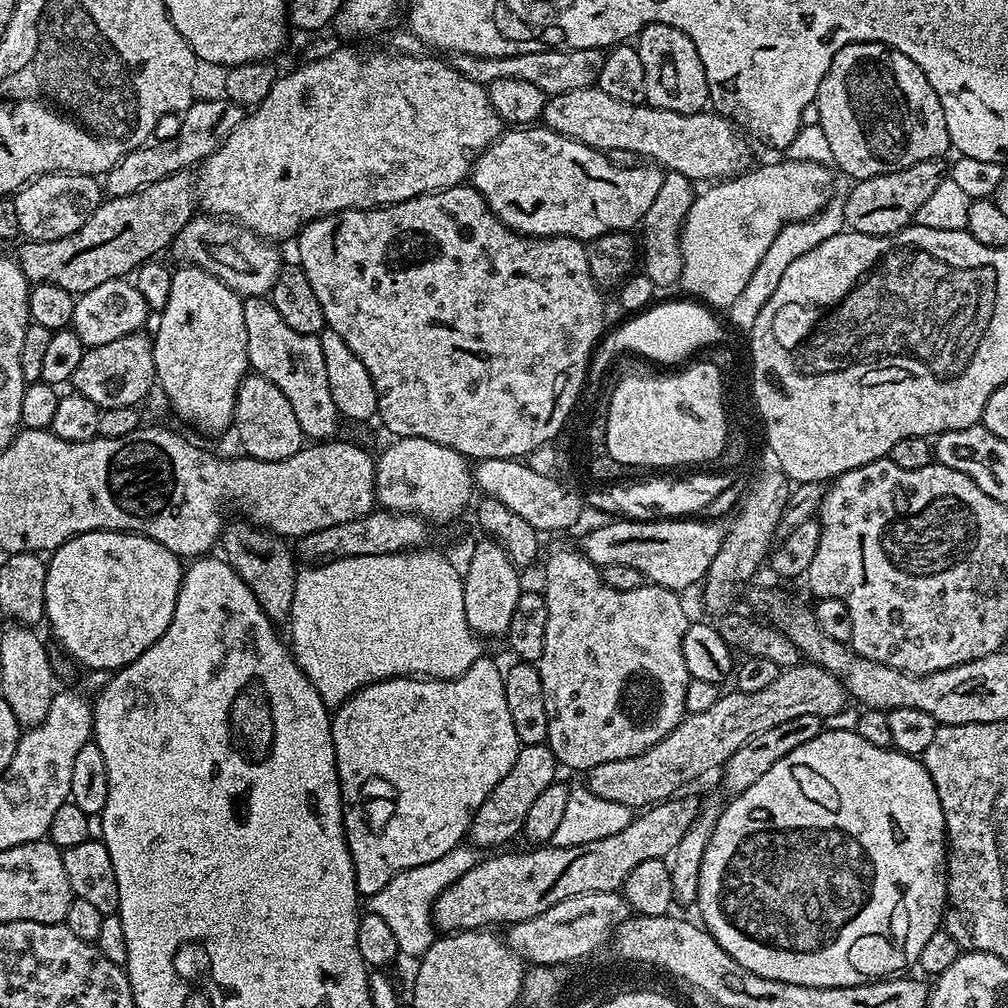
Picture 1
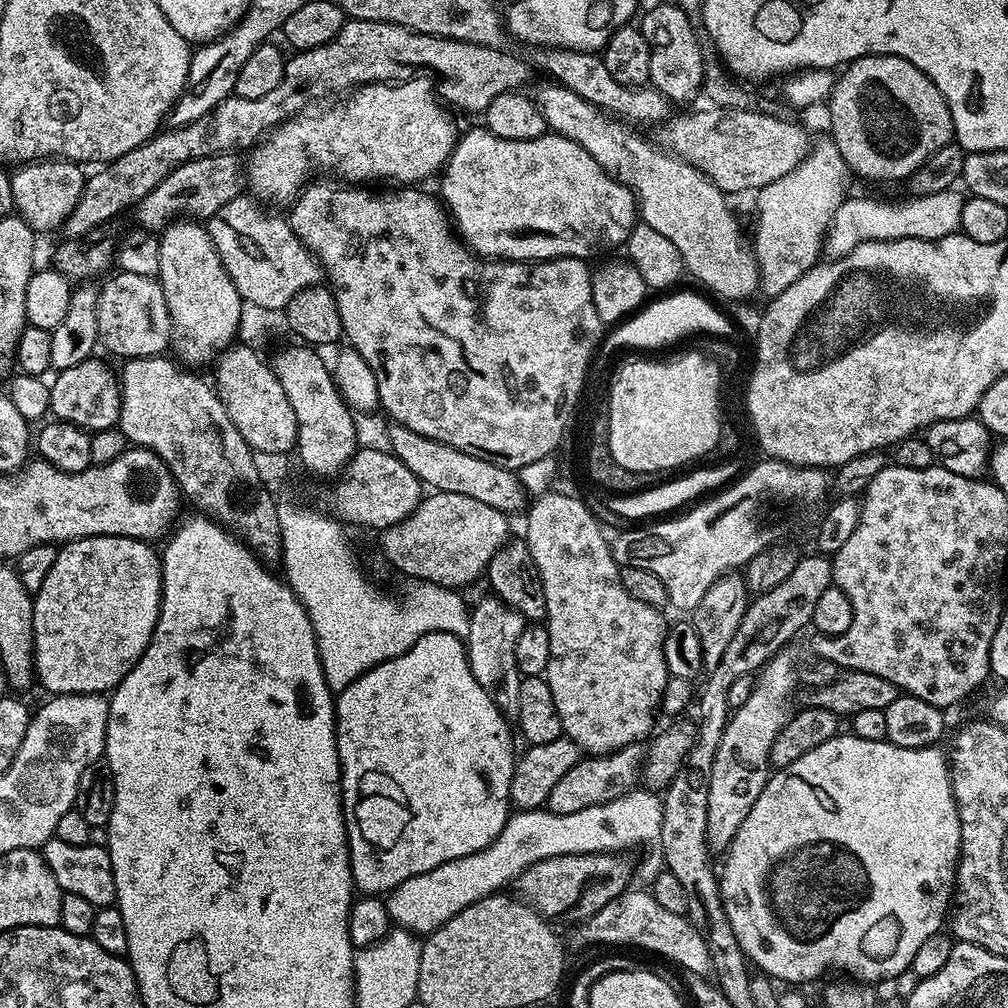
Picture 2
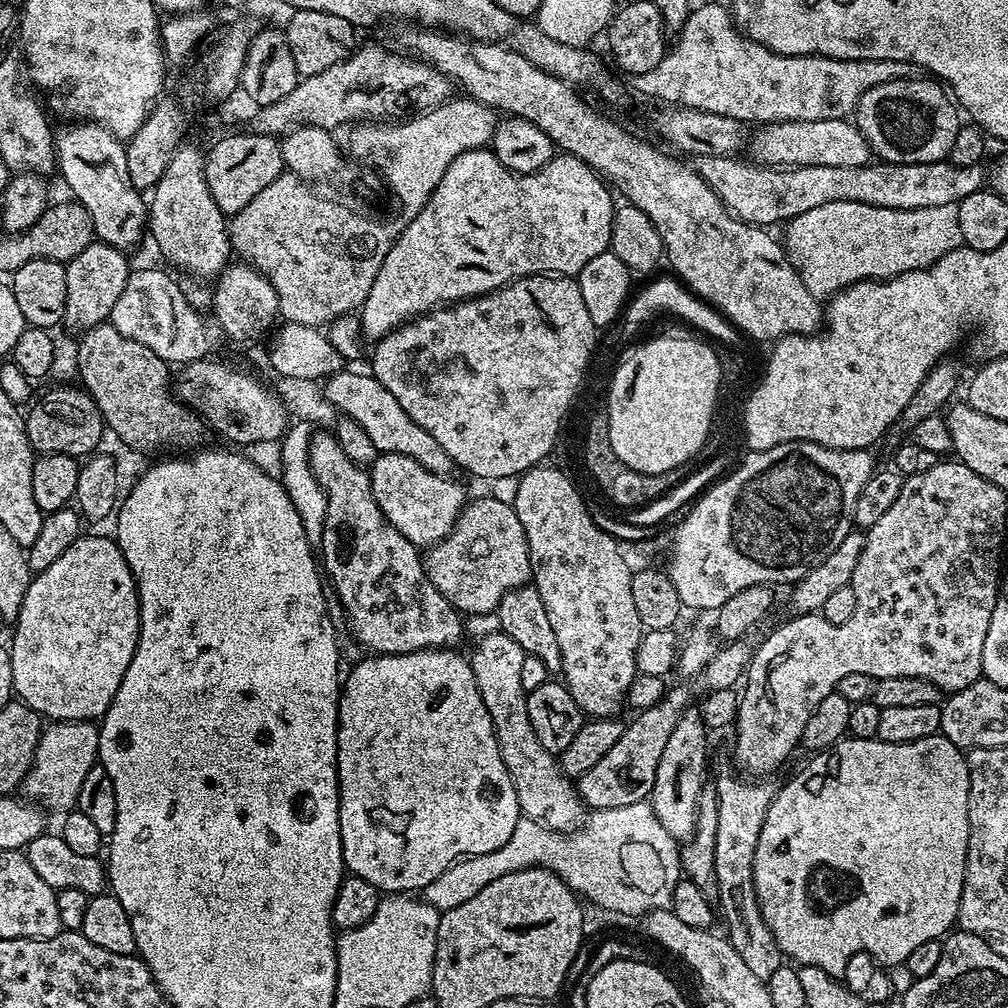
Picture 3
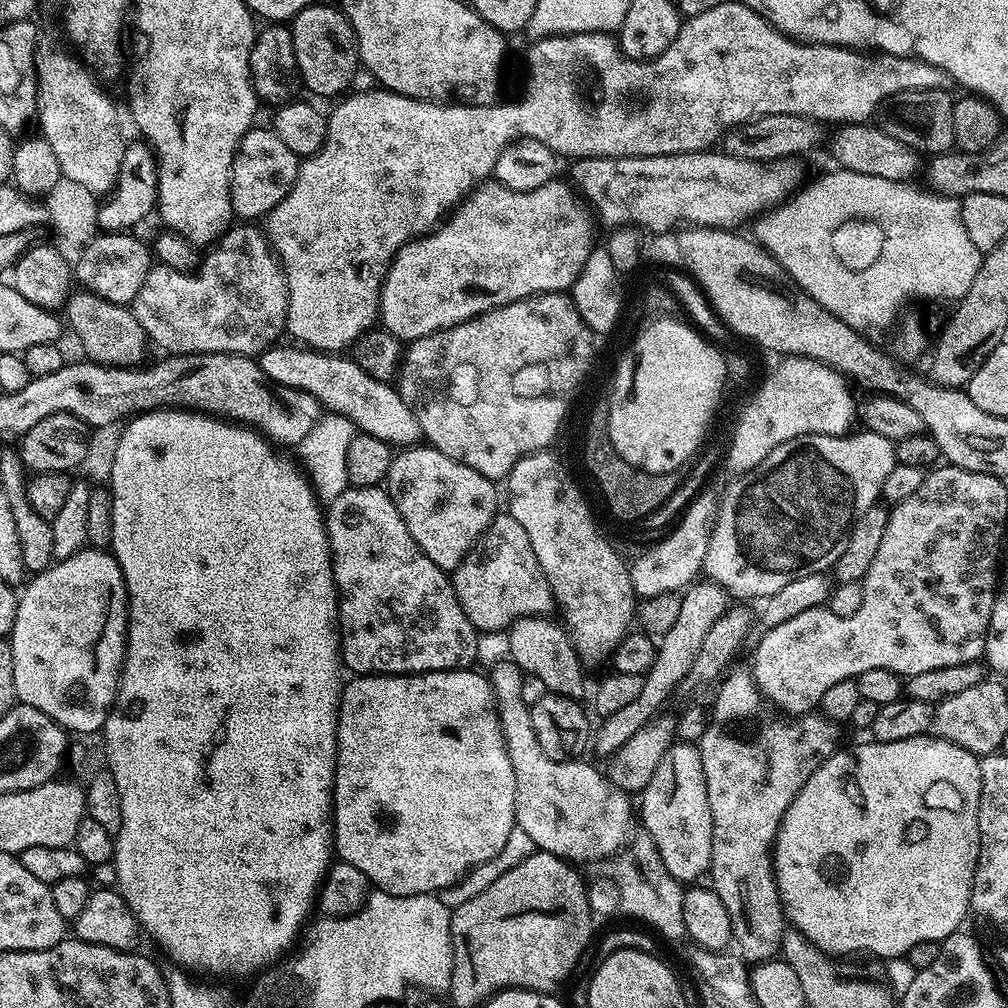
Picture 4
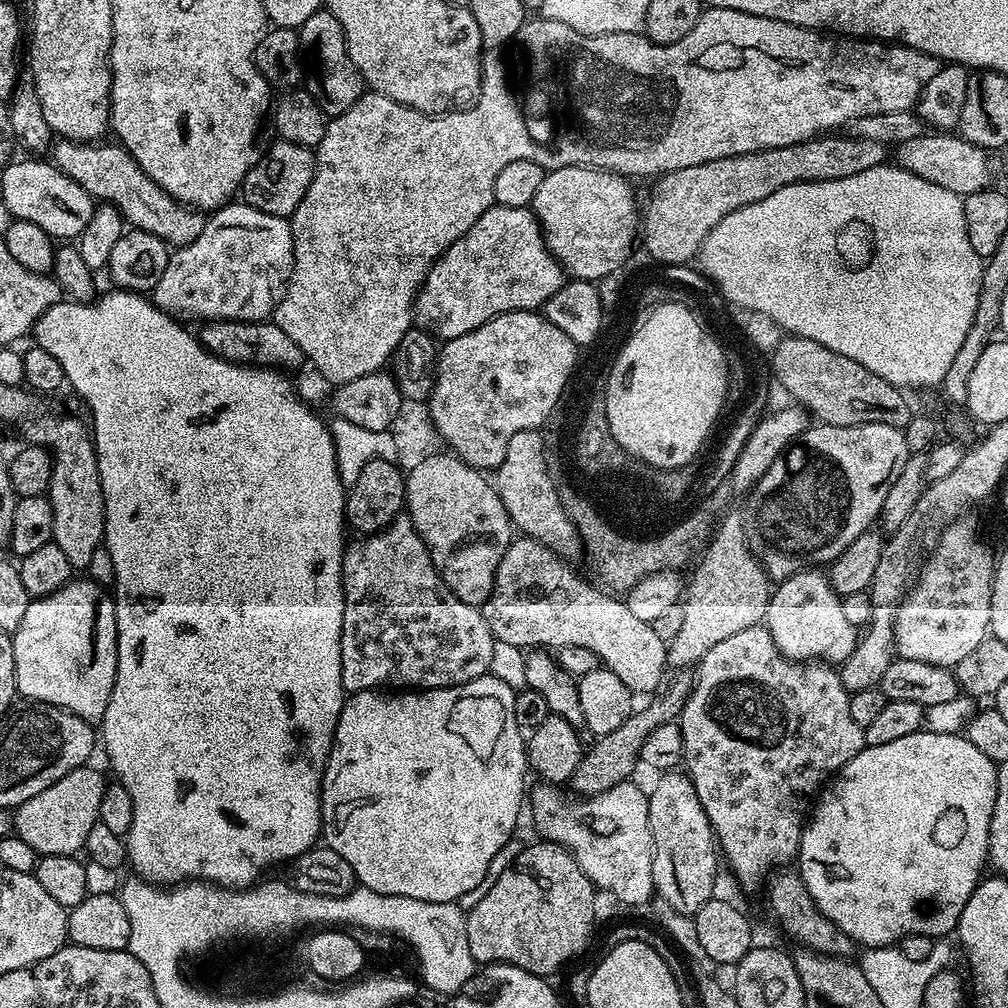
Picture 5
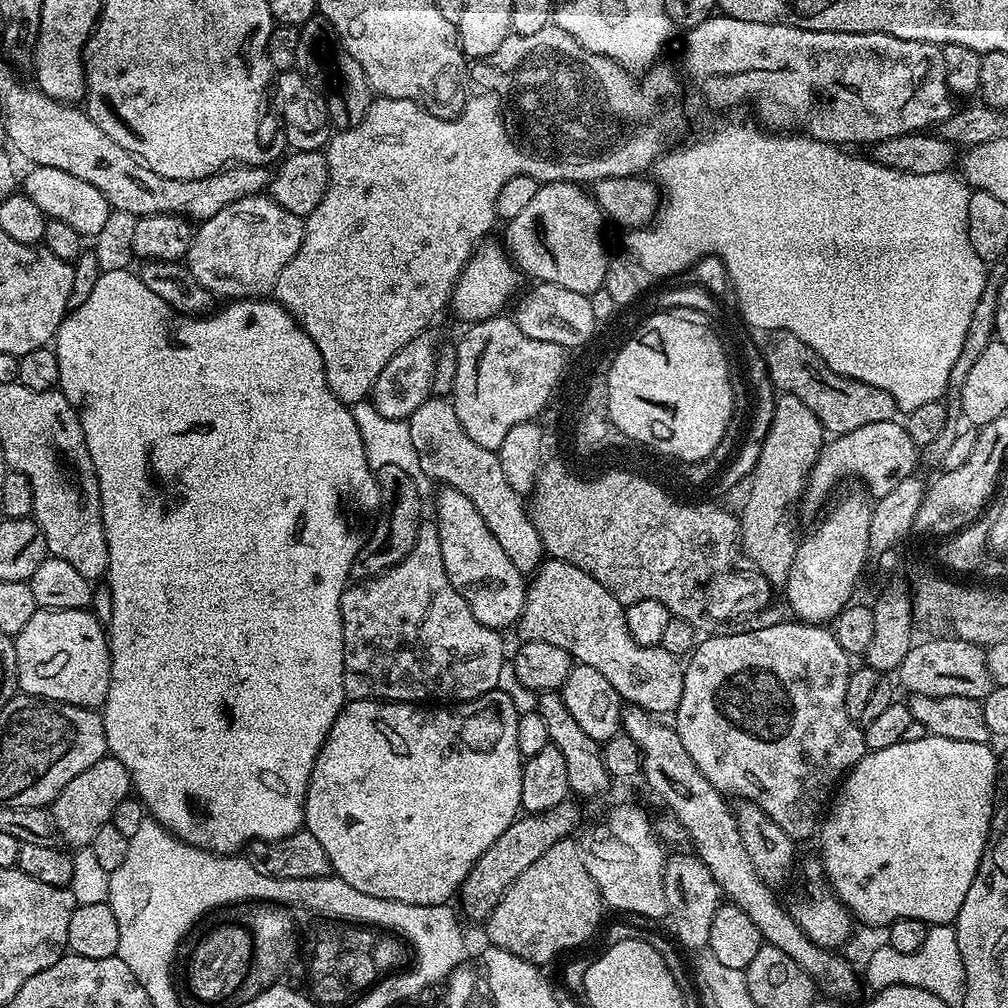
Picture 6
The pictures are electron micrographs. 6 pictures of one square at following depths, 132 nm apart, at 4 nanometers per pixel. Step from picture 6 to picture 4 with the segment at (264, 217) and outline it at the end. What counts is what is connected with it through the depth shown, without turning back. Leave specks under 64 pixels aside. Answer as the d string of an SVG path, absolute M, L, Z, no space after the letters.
M248 222L229 227L211 250L205 251L198 270L176 272L157 263L146 274L142 290L132 299L131 310L138 318L145 337L168 354L185 356L199 352L233 352L239 356L259 357L273 347L286 332L288 323L288 283L267 235Z

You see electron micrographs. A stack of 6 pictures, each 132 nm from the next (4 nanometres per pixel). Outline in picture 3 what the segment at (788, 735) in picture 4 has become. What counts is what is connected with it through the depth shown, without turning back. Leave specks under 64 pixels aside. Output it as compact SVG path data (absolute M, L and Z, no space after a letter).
M743 775L720 776L714 781L718 798L718 834L714 834L714 874L718 886L718 908L724 911L724 924L728 927L726 939L738 950L742 962L753 974L758 974L765 982L778 970L786 960L780 951L778 942L766 926L762 918L762 910L758 906L758 898L754 890L754 850L758 846L758 834L762 834L762 822L766 822L766 810L770 810L770 802L776 796L776 788L768 785L764 778L745 778Z

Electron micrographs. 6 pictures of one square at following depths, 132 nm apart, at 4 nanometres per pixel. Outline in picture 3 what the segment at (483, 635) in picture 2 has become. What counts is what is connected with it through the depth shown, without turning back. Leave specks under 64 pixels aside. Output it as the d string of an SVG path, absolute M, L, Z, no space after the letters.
M505 632L486 633L470 652L478 694L482 694L482 702L486 702L498 750L510 774L510 782L514 782L523 819L555 832L575 832L586 819L586 805L576 793L575 783L564 775L557 757L538 742L538 734L534 734L534 726L530 726L530 710L526 710L528 693L522 690L521 681L525 655L522 646Z

